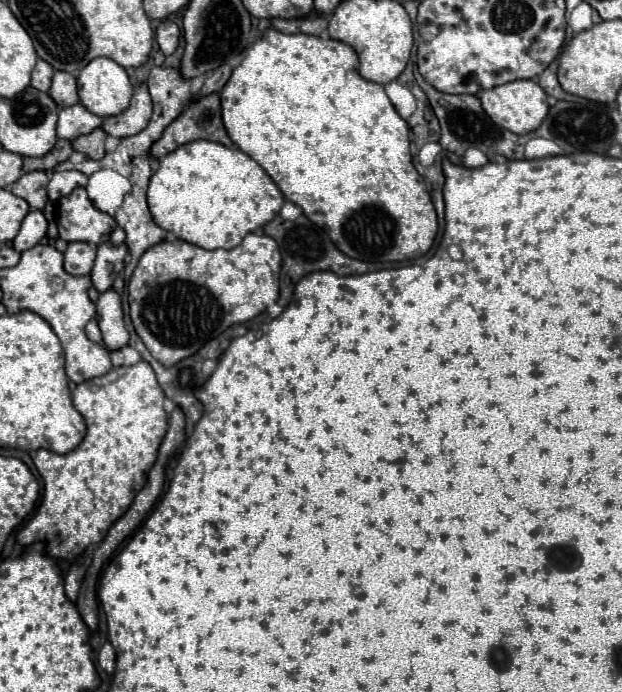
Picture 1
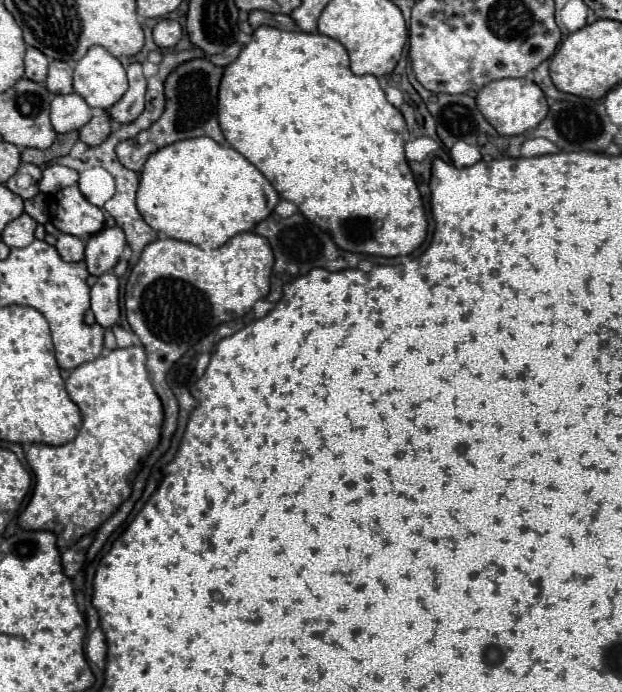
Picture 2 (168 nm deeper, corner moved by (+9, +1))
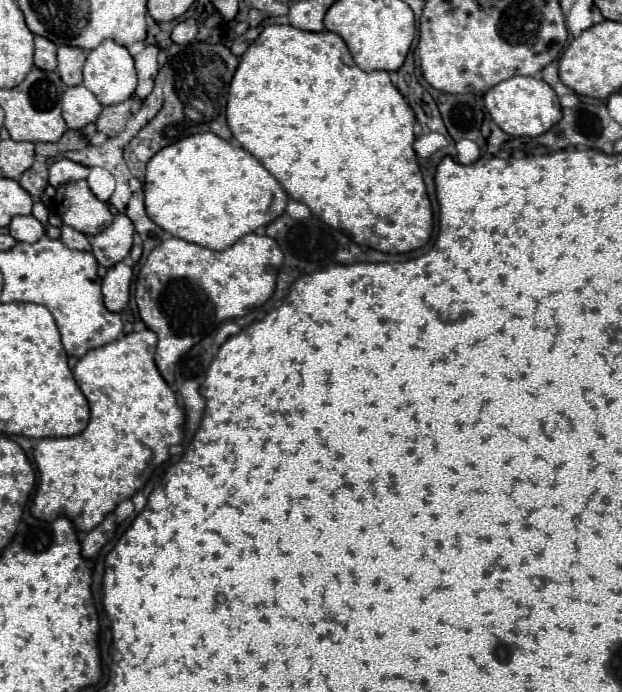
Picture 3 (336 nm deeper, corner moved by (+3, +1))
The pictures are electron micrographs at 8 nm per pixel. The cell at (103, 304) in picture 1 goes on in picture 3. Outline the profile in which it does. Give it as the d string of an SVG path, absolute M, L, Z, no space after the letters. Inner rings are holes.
M124 262L114 264L106 272L106 276L102 280L102 296L104 296L106 310L122 312L128 306L130 280L132 280L132 270Z

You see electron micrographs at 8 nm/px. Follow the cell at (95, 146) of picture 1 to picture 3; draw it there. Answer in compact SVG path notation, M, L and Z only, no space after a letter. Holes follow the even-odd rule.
M132 100L104 106L98 120L96 120L96 128L100 132L104 132L108 138L118 136L118 132L122 132L122 128L126 126L126 120L130 116L130 106L132 106Z

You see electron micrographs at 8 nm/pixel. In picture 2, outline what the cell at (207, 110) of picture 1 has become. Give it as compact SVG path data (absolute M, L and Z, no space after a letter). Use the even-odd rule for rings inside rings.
M194 58L188 60L180 66L176 66L166 82L164 82L164 94L166 94L166 108L164 114L160 116L160 120L156 120L156 124L152 124L152 128L140 132L136 138L130 140L122 140L116 146L116 154L118 160L126 166L126 168L134 168L132 164L132 152L136 152L140 146L144 146L146 142L152 142L156 148L164 148L168 144L174 144L178 140L186 140L186 138L196 138L196 136L210 136L214 138L218 144L226 144L222 130L218 126L218 118L216 118L216 106L218 106L218 86L222 80L224 70L216 64L212 64L208 58Z

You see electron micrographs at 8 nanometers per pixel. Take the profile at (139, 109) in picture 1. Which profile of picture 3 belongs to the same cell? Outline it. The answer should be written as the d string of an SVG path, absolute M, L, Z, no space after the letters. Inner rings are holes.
M148 46L134 58L136 74L138 74L138 86L136 86L136 92L134 92L134 100L138 104L142 104L154 88L154 78L156 78L156 72L158 72L156 56L158 56L158 48Z

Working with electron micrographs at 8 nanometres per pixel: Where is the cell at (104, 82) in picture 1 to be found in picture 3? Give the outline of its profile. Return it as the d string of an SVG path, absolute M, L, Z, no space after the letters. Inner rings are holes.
M104 40L98 48L88 52L82 84L104 106L128 100L136 88L134 60L126 48Z

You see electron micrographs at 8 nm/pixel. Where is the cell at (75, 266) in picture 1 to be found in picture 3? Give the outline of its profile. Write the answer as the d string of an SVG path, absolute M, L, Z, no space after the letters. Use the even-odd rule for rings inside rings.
M70 226L62 228L62 242L74 250L84 250L84 252L90 250L90 238L86 234L70 228Z

